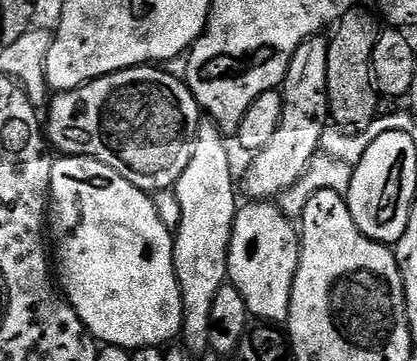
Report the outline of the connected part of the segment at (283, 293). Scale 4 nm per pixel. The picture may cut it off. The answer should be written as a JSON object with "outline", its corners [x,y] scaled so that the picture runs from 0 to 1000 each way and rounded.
{"outline":[[[604,554],[592,565],[573,573],[556,634],[549,778],[573,798],[602,878],[647,898],[681,898],[691,886],[703,776],[719,729],[717,645],[659,557]]]}

